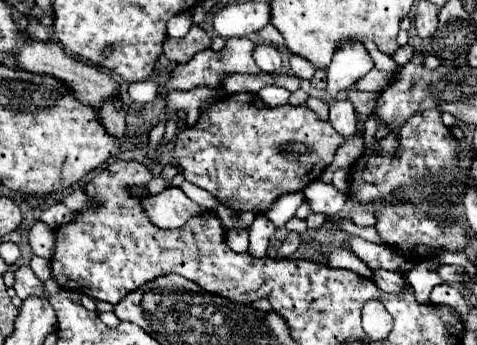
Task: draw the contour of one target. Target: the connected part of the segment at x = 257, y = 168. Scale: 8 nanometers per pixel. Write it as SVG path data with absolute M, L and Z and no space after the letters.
M235 93L211 103L193 127L179 131L175 143L175 163L181 167L187 181L209 191L229 209L265 213L279 197L303 191L311 181L315 181L333 161L337 147L343 143L345 139L335 133L329 123L321 121L307 105L267 107L253 93Z

